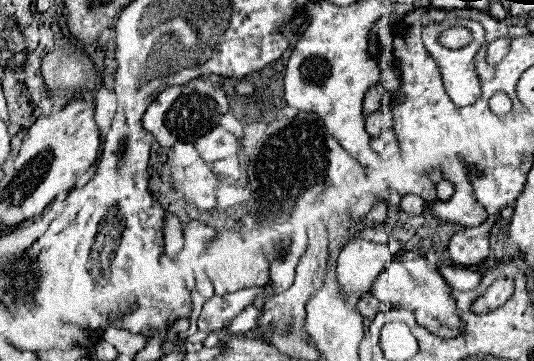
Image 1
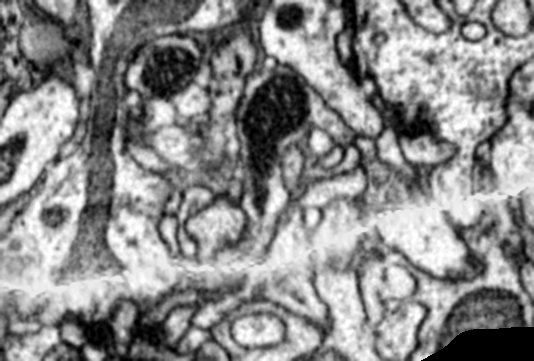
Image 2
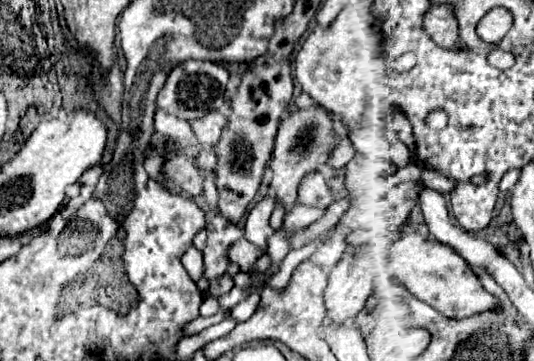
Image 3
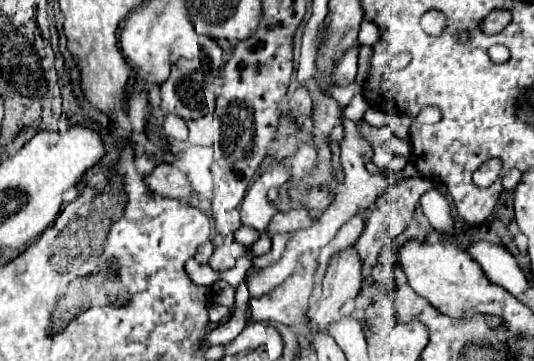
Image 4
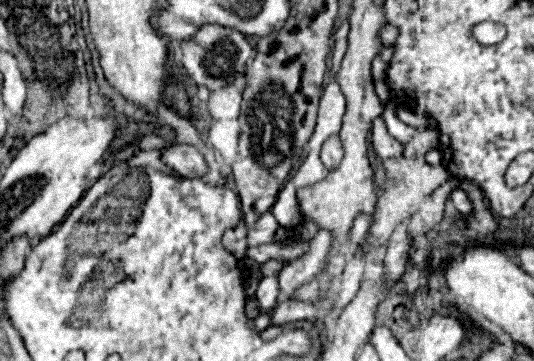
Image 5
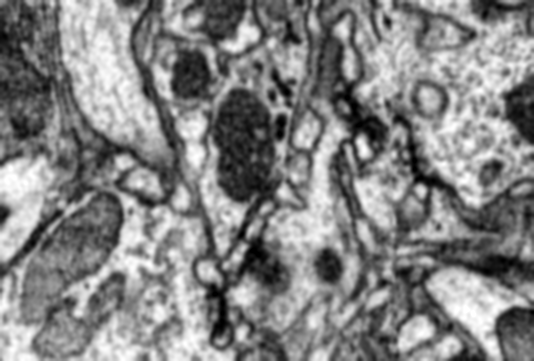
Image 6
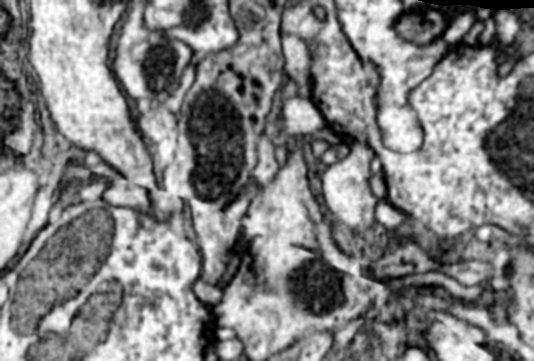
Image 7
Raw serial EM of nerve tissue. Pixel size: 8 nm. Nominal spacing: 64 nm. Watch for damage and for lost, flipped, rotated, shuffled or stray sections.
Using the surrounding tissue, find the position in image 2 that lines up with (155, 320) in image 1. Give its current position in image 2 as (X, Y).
(155, 279)

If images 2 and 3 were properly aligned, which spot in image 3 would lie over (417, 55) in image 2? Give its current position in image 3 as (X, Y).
(446, 83)

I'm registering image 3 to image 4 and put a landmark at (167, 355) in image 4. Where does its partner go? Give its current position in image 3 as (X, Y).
(166, 351)

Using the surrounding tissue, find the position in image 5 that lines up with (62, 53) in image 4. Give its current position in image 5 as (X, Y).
(88, 31)

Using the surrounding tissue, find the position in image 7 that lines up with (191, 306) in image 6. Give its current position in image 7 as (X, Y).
(181, 318)

